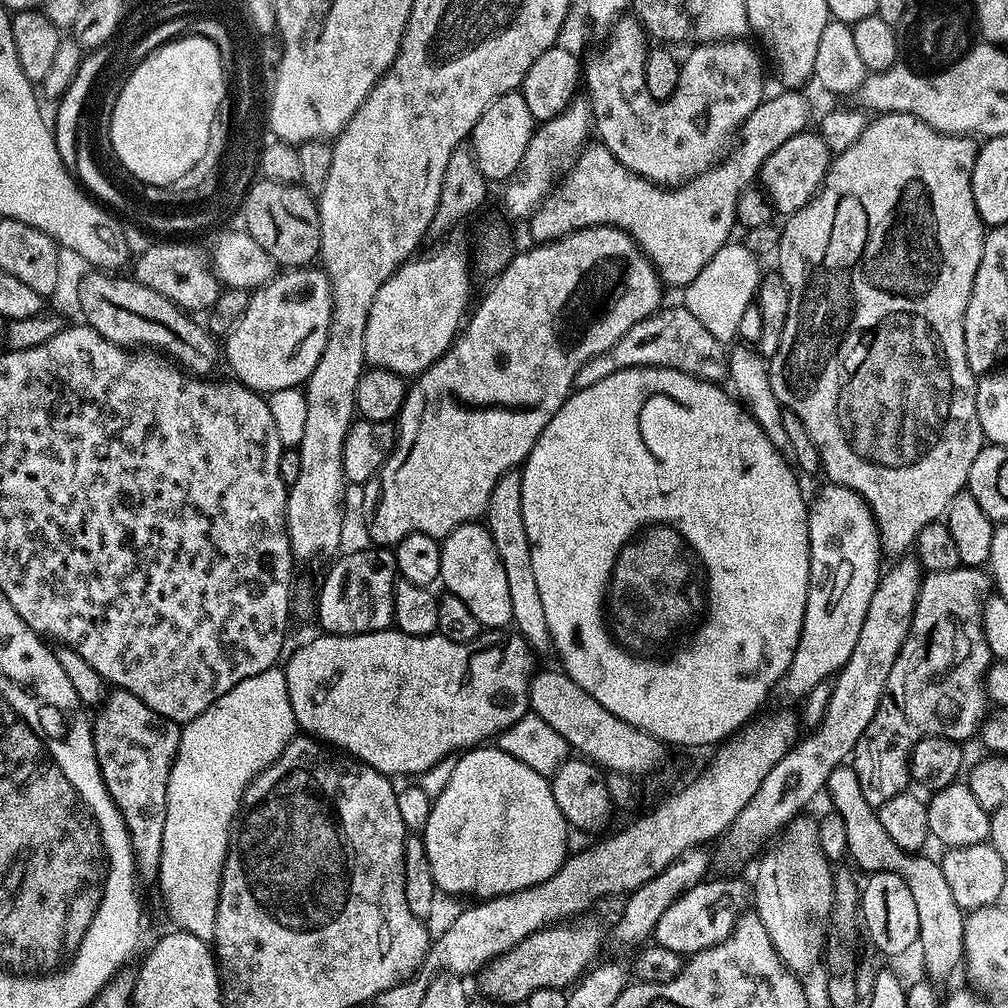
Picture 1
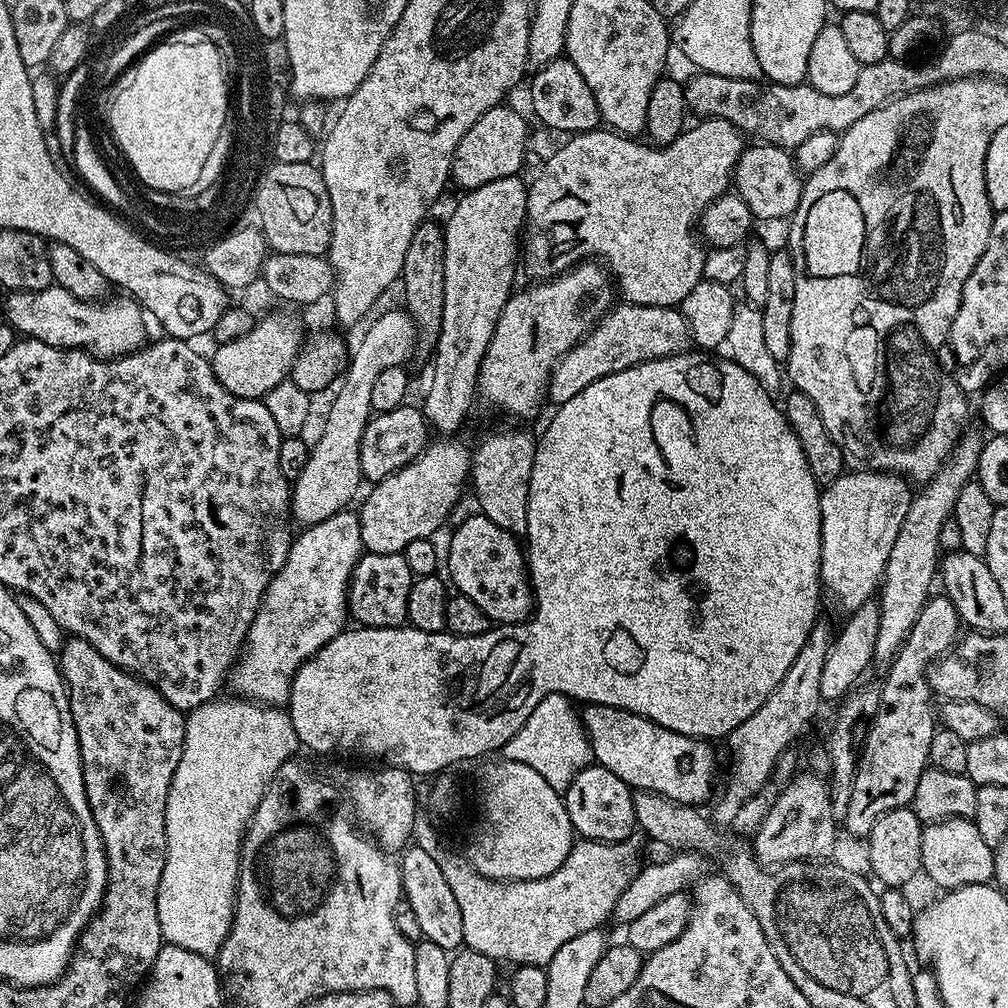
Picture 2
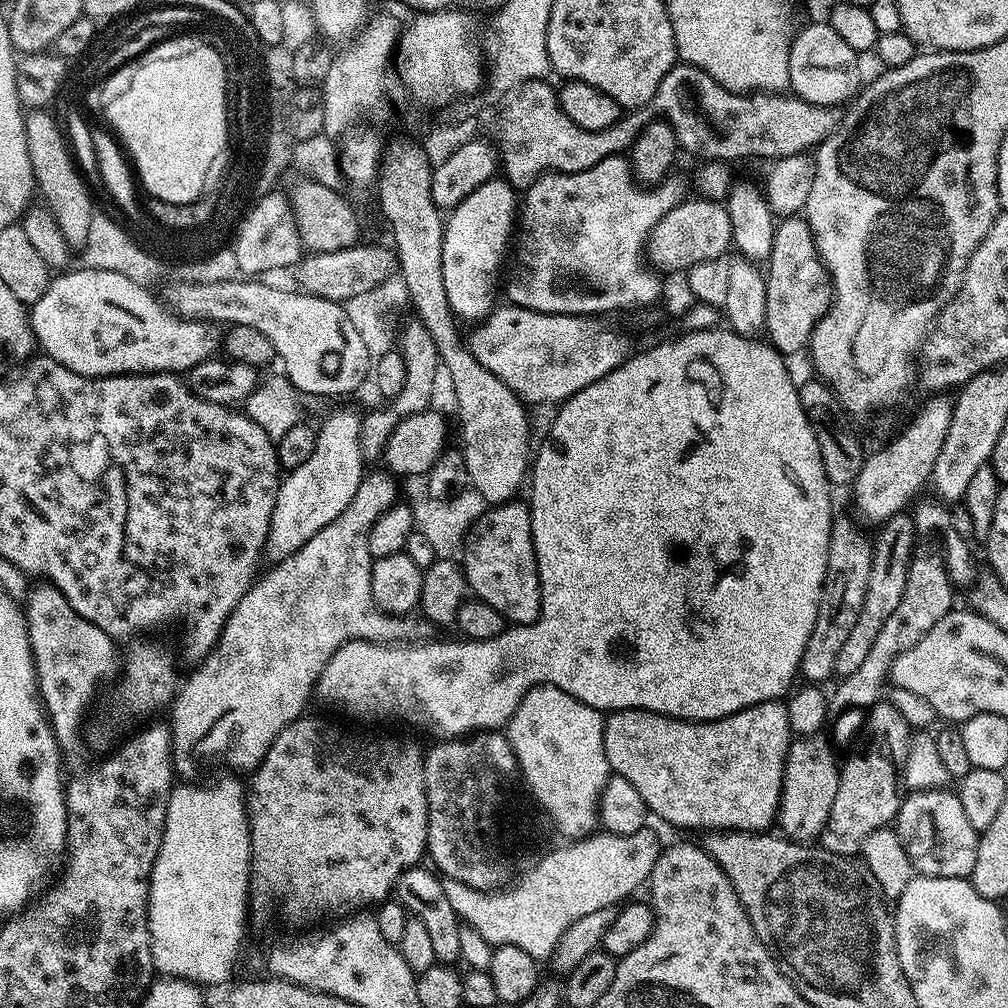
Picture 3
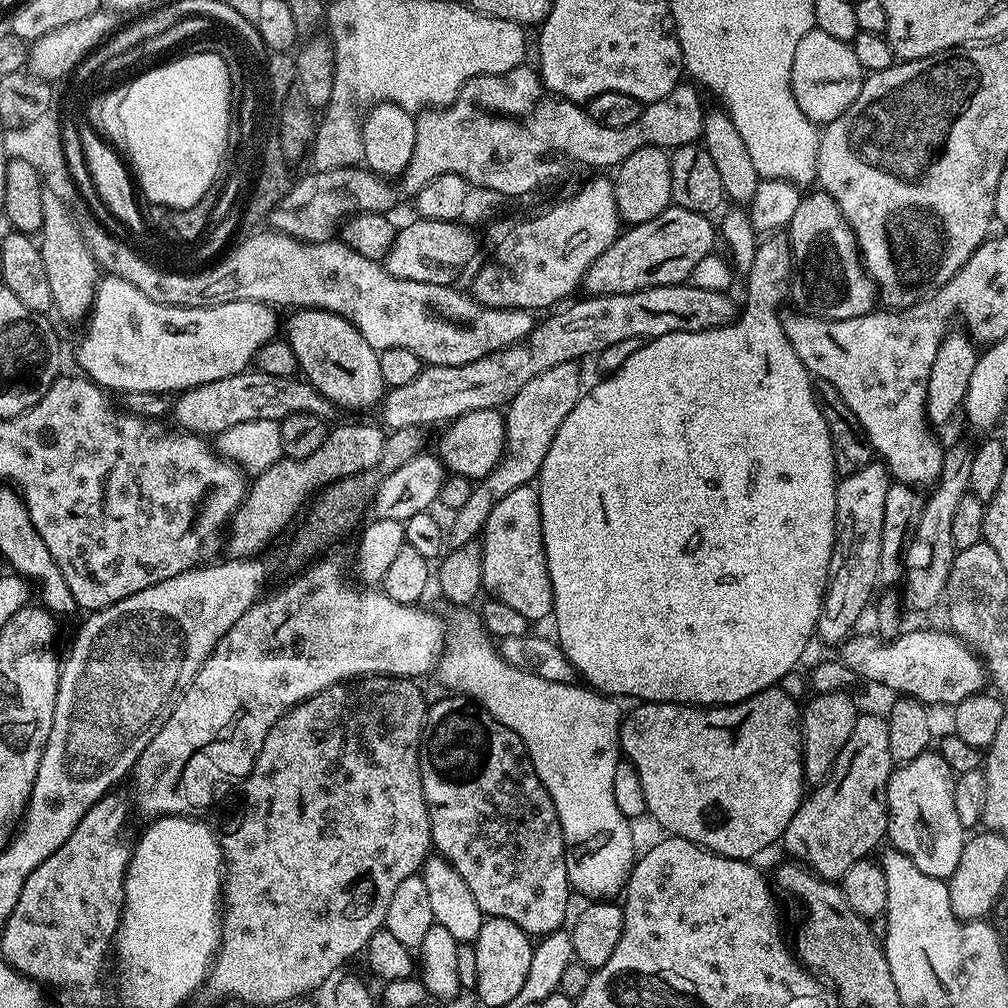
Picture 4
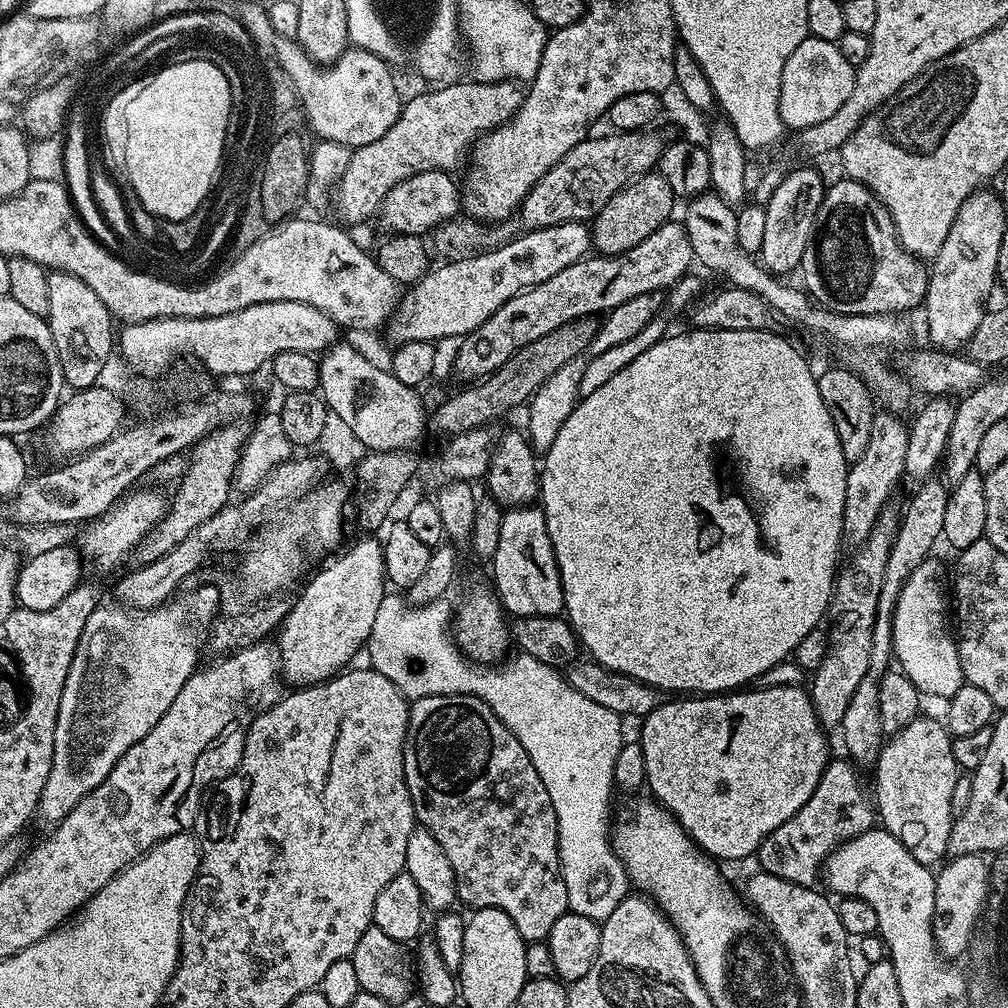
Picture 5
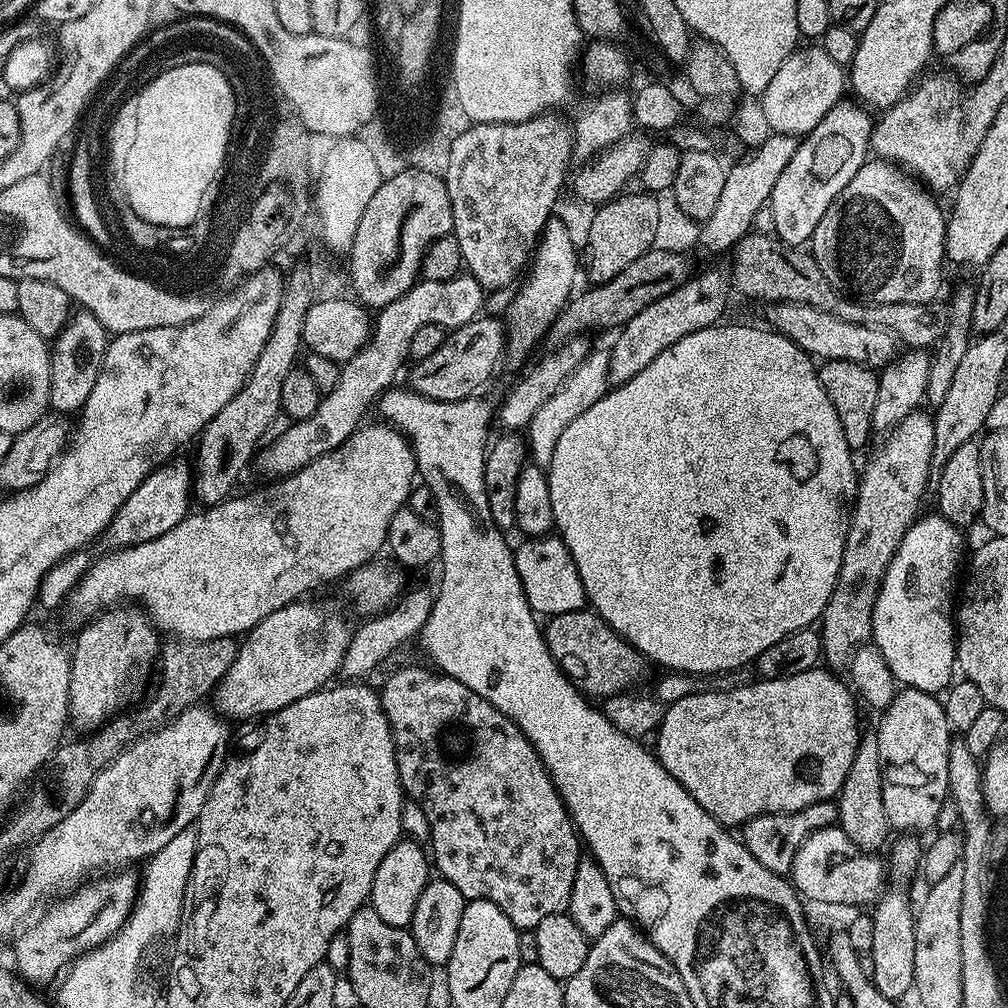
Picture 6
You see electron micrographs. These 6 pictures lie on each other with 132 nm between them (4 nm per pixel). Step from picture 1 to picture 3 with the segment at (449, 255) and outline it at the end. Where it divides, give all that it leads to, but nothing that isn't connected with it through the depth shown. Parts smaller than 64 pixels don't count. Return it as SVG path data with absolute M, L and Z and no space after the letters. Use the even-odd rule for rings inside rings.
M348 408L338 409L333 416L325 418L324 425L319 425L314 442L314 454L310 454L307 462L302 462L302 466L291 469L281 479L278 498L274 502L272 511L268 540L264 544L267 559L270 558L269 561L285 560L287 556L294 554L302 546L306 546L306 542L310 542L310 538L314 538L314 534L318 534L318 530L330 526L330 522L334 522L334 518L338 518L338 514L342 514L342 510L346 510L346 506L350 506L350 498L354 498L354 494L358 494L358 486L364 481L366 475L364 450L360 447L361 431L361 413L359 411L351 412Z

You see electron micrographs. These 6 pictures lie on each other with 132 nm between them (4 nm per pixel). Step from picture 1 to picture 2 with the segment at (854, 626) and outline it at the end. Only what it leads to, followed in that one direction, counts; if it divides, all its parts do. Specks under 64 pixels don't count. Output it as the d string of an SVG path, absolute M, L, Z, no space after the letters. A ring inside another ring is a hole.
M848 470L834 482L823 485L820 583L827 599L829 596L838 607L845 608L845 613L851 614L877 593L894 538L898 538L898 530L902 530L913 495L909 481L895 472Z

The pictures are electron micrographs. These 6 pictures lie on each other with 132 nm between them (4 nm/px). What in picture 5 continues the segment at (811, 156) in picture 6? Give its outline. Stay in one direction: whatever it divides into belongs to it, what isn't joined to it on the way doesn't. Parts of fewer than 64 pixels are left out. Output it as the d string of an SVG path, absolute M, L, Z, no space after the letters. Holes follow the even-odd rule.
M796 168L789 176L781 179L779 186L771 192L764 204L766 214L766 231L762 237L762 246L758 253L758 259L769 272L773 274L784 274L780 272L792 272L801 263L805 263L808 255L808 244L812 241L812 234L816 227L816 211L824 200L826 191L826 180L823 180L812 168Z

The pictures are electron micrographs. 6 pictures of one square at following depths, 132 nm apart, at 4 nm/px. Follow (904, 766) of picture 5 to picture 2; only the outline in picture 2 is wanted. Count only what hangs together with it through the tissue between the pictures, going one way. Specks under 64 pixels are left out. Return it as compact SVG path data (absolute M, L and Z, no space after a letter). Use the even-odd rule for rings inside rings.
M956 816L953 820L939 820L924 825L920 867L923 875L928 875L940 890L986 884L994 877L994 849L986 846L971 818Z

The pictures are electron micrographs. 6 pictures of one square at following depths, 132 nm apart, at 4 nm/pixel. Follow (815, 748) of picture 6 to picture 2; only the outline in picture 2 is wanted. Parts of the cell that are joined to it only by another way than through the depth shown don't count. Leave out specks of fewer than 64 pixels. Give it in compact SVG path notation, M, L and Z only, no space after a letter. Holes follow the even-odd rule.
M584 704L582 719L592 747L593 761L613 771L631 789L657 792L674 802L693 806L713 799L716 752L709 741L666 730L666 726L658 726L658 722L650 722L638 714L601 704Z

